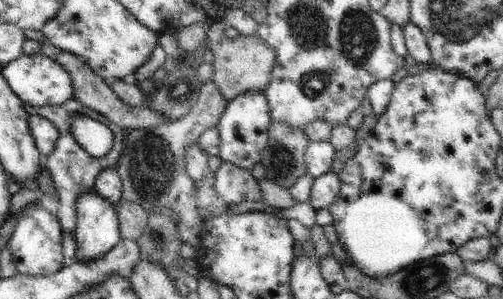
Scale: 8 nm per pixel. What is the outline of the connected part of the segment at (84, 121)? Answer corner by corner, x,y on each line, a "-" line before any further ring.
77,114
74,118
72,134
76,142
93,157
103,157
113,147
114,133
105,122
98,122
83,114

